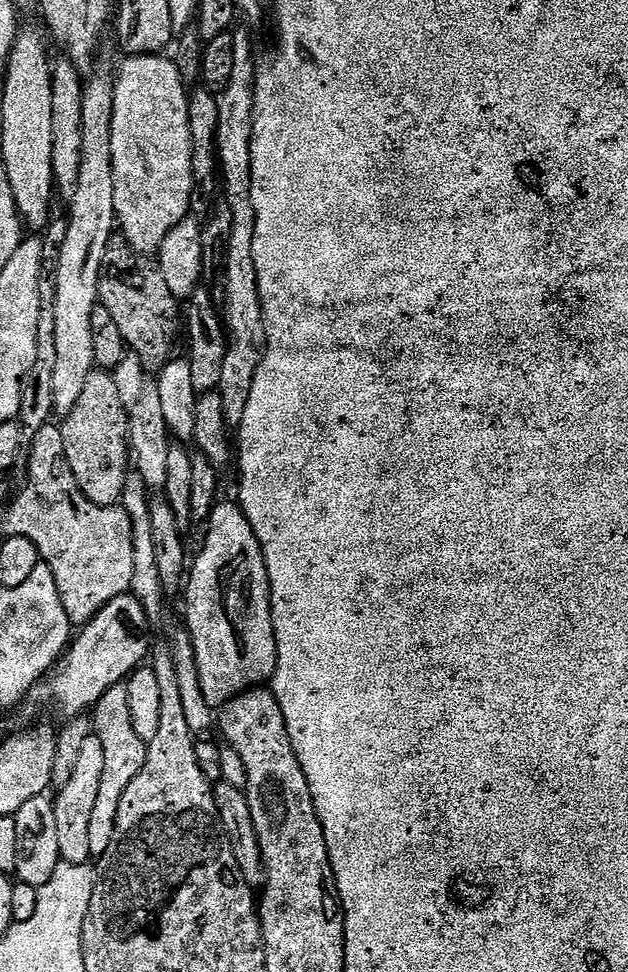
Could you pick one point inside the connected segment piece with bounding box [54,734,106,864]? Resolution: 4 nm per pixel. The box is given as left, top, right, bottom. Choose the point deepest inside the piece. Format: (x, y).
(73, 804)

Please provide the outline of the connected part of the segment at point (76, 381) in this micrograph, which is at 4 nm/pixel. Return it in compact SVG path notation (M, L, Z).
M110 71L100 72L97 76L87 77L82 98L82 168L78 173L78 190L70 197L72 209L66 212L68 229L66 242L60 244L60 261L56 267L56 345L58 356L54 358L54 409L66 414L74 410L86 378L94 370L94 338L90 330L90 318L94 314L100 298L98 278L102 266L102 254L114 238L118 225L114 210L114 170L112 169L112 115L114 114L114 76Z

